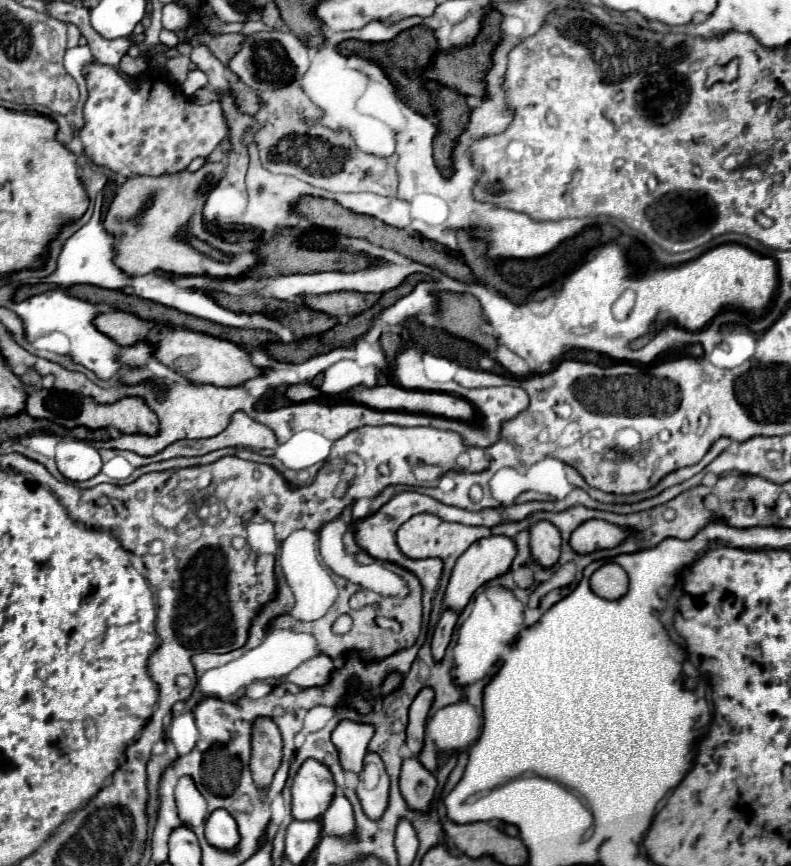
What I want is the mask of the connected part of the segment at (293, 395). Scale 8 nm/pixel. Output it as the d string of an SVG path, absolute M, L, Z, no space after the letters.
M296 384L296 386L290 386L286 390L286 396L292 400L292 402L306 402L306 400L314 400L318 398L318 388L310 386L310 384Z

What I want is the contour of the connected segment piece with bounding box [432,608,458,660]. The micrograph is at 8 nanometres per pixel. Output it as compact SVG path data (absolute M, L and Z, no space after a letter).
M446 608L436 624L436 630L434 630L434 638L432 638L432 654L434 654L434 660L442 660L448 644L450 644L450 638L452 638L452 630L456 626L456 620L458 620L458 612Z

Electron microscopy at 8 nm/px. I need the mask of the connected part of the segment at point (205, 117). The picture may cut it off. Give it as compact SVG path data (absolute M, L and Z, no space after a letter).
M90 64L86 68L88 100L84 106L86 124L78 132L86 156L96 164L114 172L128 168L128 174L160 176L184 170L194 158L206 158L218 144L228 140L228 126L218 102L200 106L188 102L172 82L146 72L140 78L138 92L112 68L104 64Z

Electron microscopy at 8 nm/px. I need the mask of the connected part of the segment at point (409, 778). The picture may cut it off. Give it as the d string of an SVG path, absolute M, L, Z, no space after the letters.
M406 758L400 772L400 792L410 808L426 812L436 788L436 778L416 758Z

